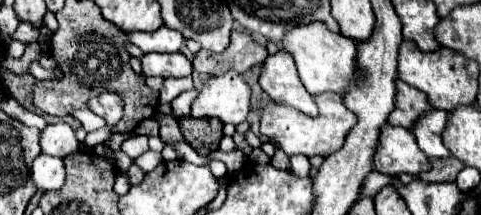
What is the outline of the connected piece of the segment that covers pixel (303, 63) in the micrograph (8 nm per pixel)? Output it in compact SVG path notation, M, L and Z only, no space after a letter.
M311 22L311 24L291 28L283 36L283 48L287 52L291 52L291 56L295 58L301 82L307 88L307 92L313 96L321 94L321 92L343 94L347 90L349 82L357 74L357 66L355 66L357 44L355 44L355 40L349 40L341 34L331 32L323 22Z

